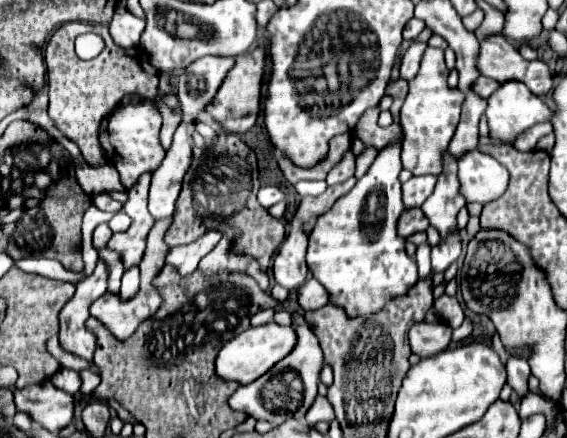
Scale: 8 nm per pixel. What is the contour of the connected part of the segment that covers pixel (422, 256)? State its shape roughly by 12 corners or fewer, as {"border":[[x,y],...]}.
{"border":[[430,246],[416,252],[420,280],[430,276]]}

